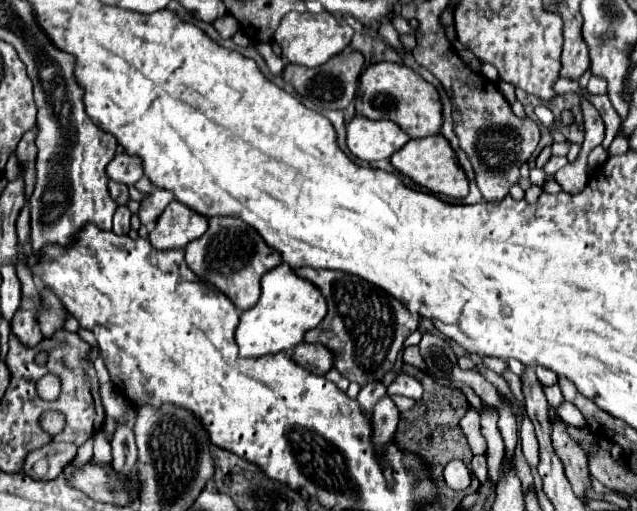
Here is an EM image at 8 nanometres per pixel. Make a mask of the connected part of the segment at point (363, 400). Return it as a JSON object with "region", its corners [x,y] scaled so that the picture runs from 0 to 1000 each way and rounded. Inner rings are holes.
{"region":[[[592,748],[589,755],[576,755],[576,759],[567,759],[564,775],[560,775],[560,787],[564,795],[573,802],[573,806],[586,806],[589,791],[608,771],[604,755],[598,748]]]}

